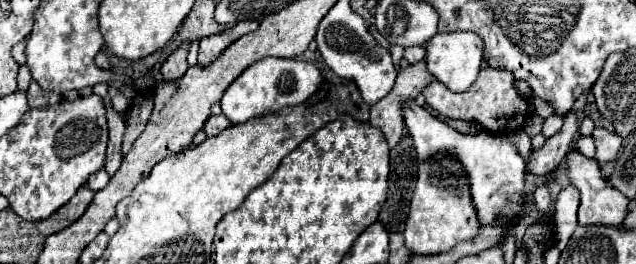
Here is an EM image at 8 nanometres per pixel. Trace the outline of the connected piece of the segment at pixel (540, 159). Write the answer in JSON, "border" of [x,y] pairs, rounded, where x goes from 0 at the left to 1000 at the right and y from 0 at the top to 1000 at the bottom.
{"border":[[[895,424],[888,439],[888,462],[885,462],[885,485],[866,515],[854,561],[841,568],[832,621],[829,621],[829,652],[838,652],[838,659],[860,659],[860,652],[869,652],[888,576],[895,568],[895,553],[904,538],[907,523],[907,500],[910,500],[910,439],[904,424]]]}

